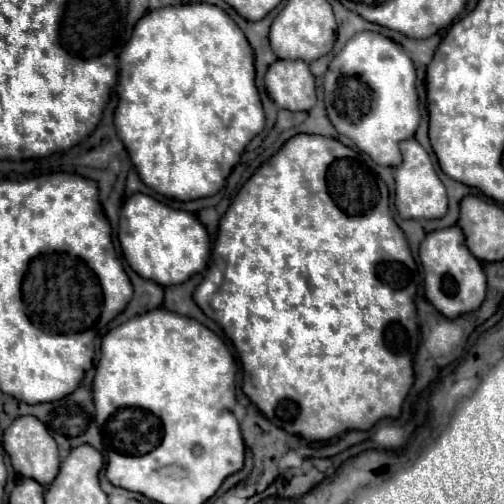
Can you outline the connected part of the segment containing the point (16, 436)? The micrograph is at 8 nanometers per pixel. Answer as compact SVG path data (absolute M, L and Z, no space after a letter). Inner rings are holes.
M19 416L5 432L3 432L3 448L9 454L13 468L27 476L37 480L43 486L49 486L57 472L59 472L59 450L57 450L57 442L53 440L53 436L49 434L47 426L35 418L35 416Z

